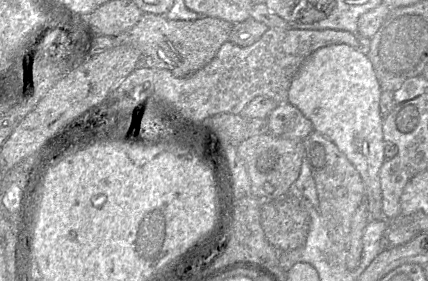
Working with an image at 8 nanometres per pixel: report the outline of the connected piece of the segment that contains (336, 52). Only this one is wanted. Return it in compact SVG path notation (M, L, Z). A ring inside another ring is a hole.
M334 44L319 48L310 54L294 75L287 102L297 107L308 118L313 129L332 141L359 172L365 188L365 199L370 220L385 220L382 209L382 191L379 172L385 162L383 117L380 113L382 90L368 56L346 44Z

